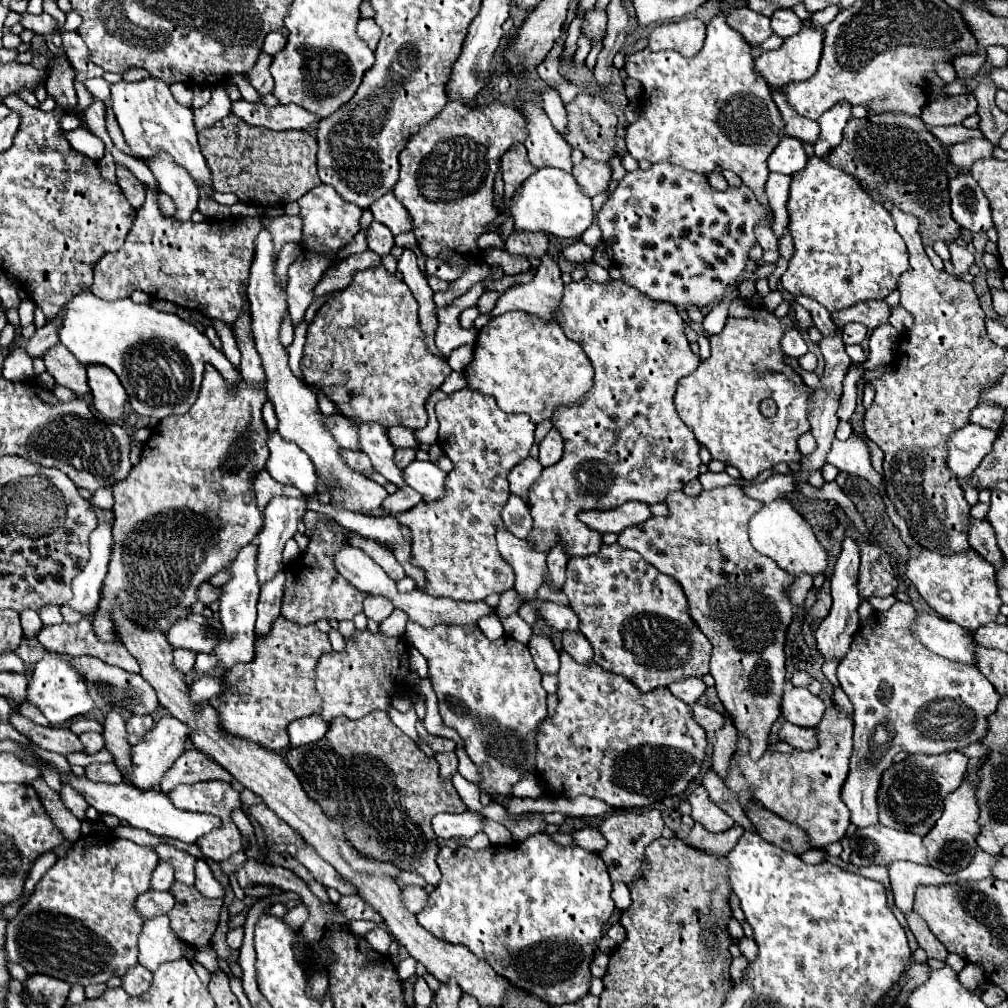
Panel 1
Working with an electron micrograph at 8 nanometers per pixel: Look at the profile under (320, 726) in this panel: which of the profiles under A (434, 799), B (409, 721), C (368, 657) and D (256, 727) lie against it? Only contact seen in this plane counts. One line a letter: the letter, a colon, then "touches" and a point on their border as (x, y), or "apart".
A: touches (314, 741)
B: apart
C: touches (323, 718)
D: touches (297, 719)

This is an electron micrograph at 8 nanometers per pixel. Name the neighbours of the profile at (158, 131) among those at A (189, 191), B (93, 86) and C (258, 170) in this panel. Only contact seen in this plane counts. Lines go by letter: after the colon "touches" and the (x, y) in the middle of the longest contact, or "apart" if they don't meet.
A: touches (178, 166)
B: touches (109, 92)
C: touches (205, 161)

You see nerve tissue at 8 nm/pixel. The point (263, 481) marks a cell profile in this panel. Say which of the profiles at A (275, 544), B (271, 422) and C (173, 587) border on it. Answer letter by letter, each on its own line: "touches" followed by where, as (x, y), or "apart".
A: touches (284, 496)
B: apart
C: touches (253, 490)

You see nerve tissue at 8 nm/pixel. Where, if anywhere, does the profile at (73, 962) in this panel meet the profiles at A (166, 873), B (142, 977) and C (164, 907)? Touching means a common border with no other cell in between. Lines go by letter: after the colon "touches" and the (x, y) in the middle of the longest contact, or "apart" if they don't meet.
A: touches (150, 875)
B: touches (127, 970)
C: touches (135, 908)

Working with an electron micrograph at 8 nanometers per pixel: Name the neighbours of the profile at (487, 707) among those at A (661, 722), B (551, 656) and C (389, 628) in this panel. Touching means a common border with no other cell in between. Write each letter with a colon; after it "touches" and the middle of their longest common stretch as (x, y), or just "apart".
A: touches (536, 744)
B: touches (533, 661)
C: touches (405, 627)

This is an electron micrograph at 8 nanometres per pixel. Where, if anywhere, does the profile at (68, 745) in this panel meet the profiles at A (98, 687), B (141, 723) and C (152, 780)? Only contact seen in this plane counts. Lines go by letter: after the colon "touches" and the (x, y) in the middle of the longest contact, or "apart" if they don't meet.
A: apart
B: apart
C: apart

